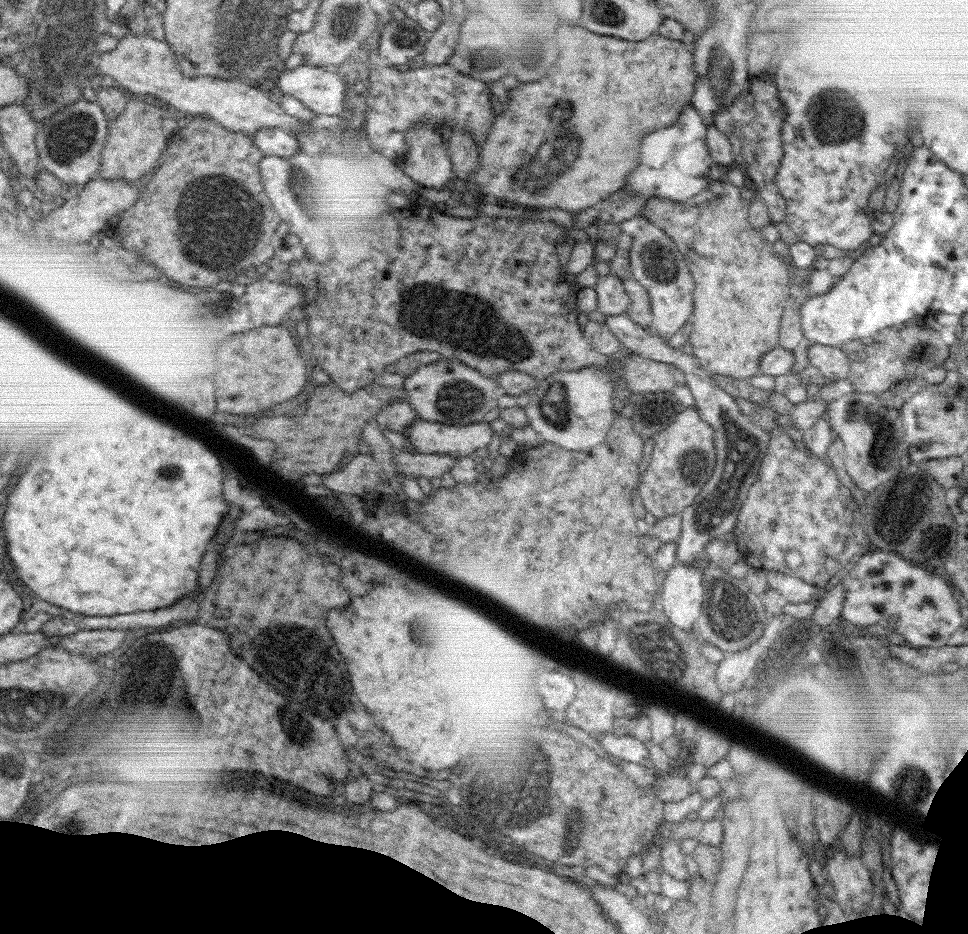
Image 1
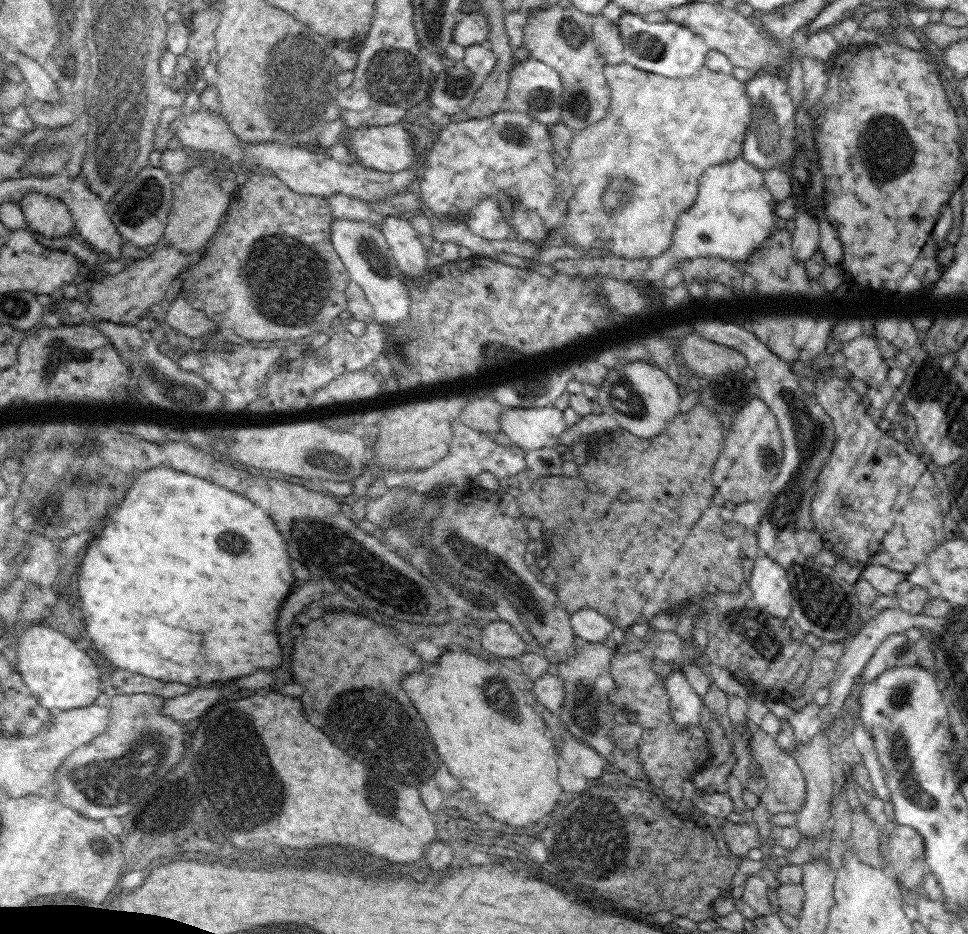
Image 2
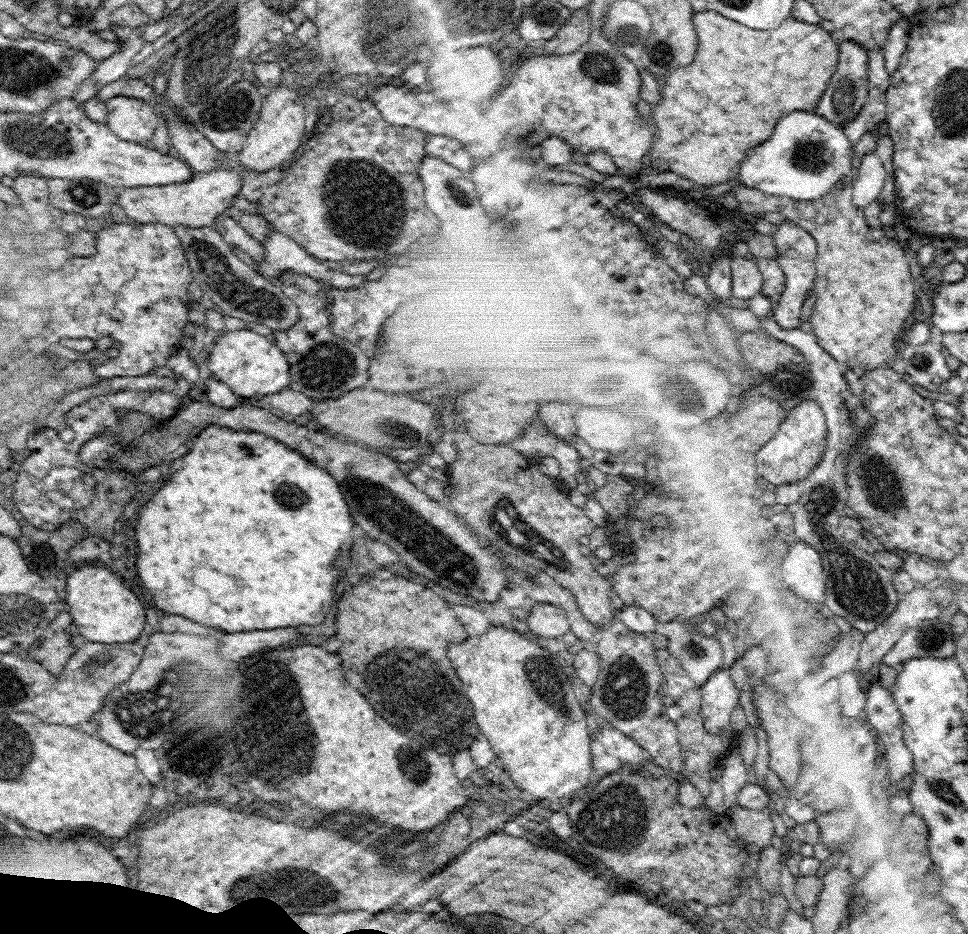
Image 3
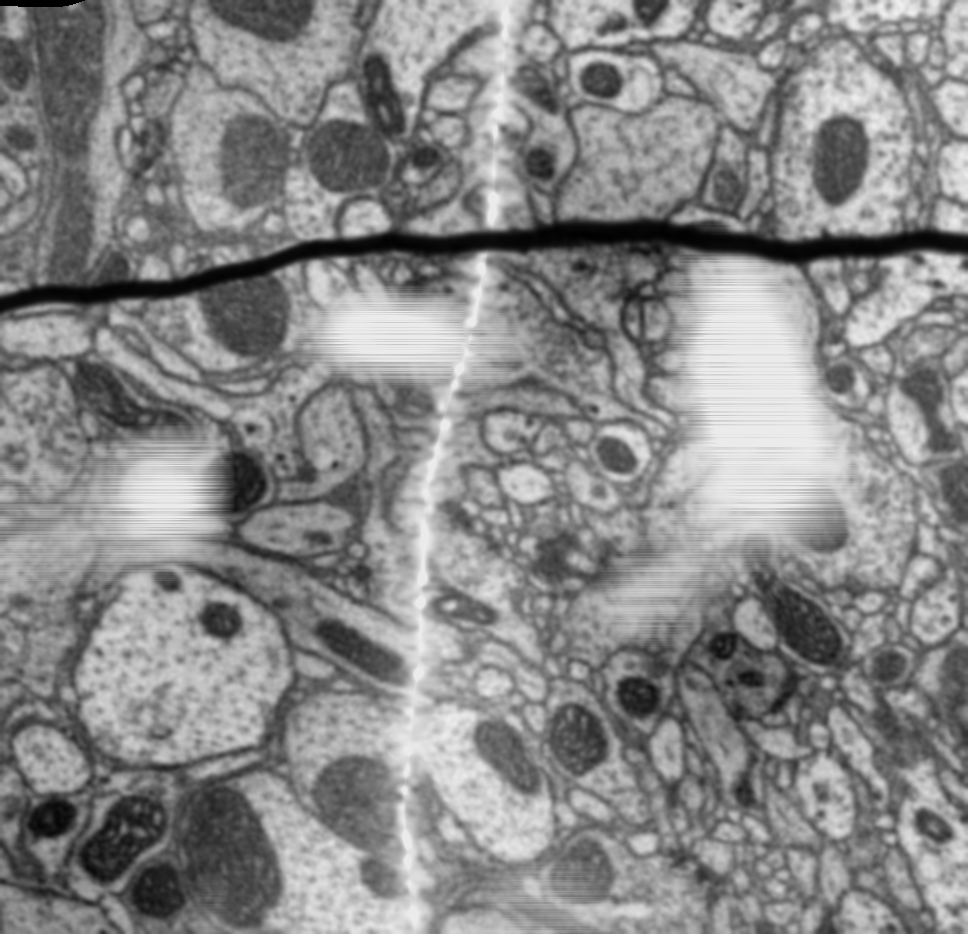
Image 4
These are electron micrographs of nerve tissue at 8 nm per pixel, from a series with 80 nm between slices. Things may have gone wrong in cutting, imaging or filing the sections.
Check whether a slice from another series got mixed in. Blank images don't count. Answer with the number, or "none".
none

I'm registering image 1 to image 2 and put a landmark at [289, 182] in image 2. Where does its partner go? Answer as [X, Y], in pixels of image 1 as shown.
[227, 123]

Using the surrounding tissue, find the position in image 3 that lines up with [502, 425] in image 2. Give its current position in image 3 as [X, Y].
[571, 421]

